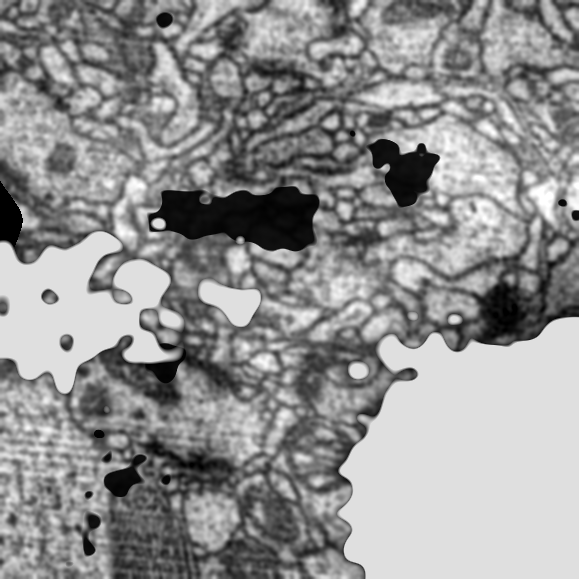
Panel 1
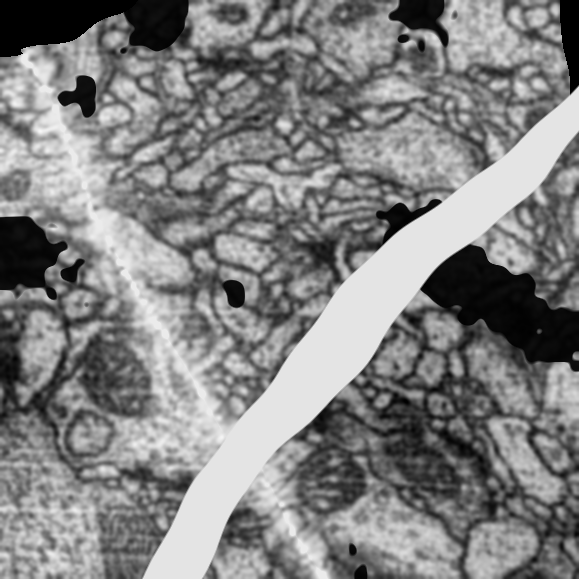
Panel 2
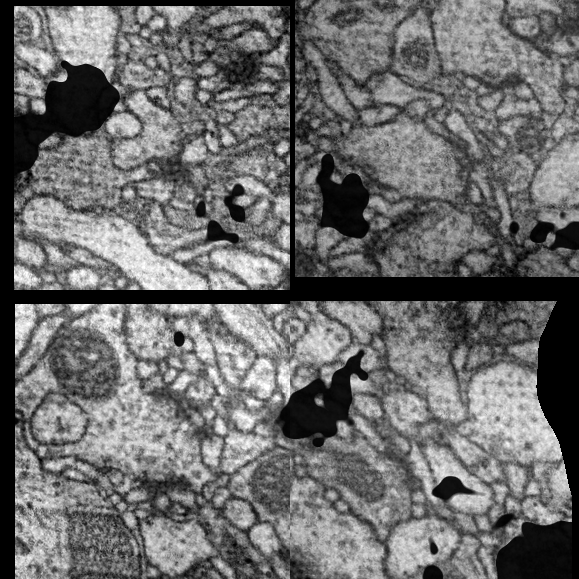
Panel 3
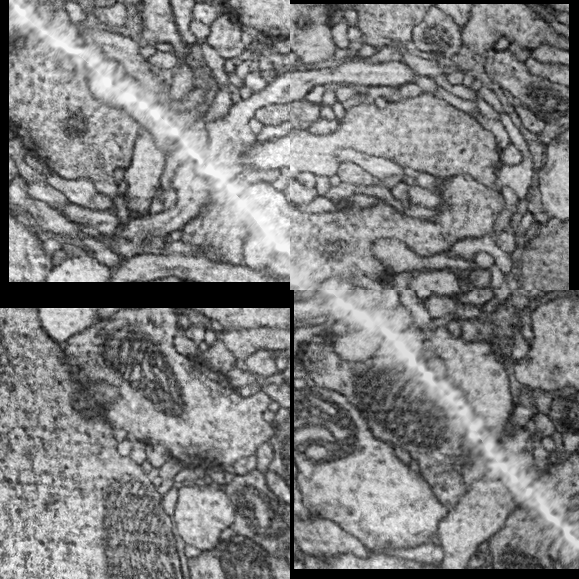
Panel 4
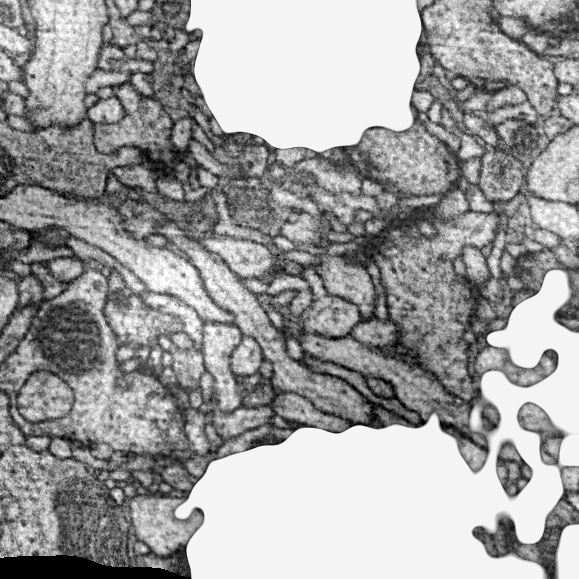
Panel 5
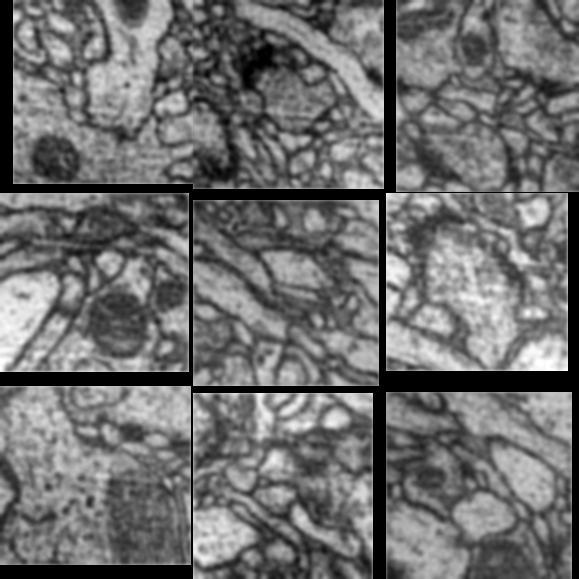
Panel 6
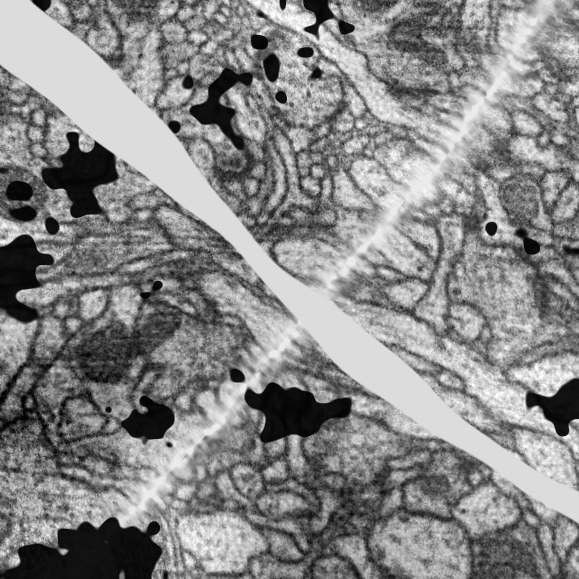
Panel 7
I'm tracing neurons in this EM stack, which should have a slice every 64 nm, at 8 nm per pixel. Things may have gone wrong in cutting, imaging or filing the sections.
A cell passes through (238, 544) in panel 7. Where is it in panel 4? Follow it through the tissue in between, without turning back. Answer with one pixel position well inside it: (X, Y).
(202, 514)

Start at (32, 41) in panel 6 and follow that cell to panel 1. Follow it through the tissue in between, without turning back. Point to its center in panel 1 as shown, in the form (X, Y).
(57, 67)

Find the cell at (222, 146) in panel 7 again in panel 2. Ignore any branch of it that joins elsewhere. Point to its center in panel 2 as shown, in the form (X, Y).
(147, 110)

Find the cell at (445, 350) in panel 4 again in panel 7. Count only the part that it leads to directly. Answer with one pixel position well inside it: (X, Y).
(550, 459)

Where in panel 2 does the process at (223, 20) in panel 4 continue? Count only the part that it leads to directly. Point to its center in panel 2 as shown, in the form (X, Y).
(174, 81)

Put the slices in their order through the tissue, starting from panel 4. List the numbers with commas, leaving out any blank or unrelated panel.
4, 1, 2, 3, 5, 6, 7

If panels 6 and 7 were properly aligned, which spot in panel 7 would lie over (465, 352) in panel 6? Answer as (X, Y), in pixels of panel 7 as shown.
(485, 357)

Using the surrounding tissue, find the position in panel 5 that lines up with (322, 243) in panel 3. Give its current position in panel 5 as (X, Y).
(316, 244)

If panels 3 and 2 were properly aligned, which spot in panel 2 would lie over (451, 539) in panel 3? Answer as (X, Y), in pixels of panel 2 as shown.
(534, 535)

